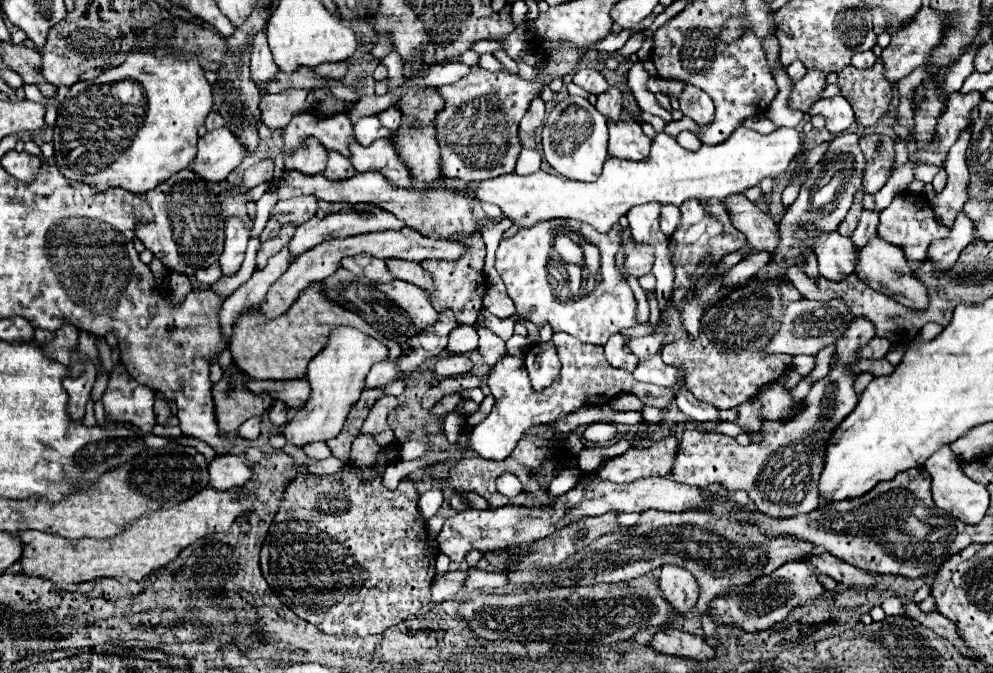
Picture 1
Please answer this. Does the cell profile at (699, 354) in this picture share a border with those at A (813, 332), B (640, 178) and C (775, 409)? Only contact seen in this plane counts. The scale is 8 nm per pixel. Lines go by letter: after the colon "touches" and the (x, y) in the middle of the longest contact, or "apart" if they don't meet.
A: touches (778, 331)
B: apart
C: touches (764, 385)

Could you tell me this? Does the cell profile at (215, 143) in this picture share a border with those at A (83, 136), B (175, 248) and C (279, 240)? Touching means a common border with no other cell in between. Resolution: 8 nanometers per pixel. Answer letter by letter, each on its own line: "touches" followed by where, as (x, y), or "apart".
A: touches (196, 152)
B: touches (198, 175)
C: apart

